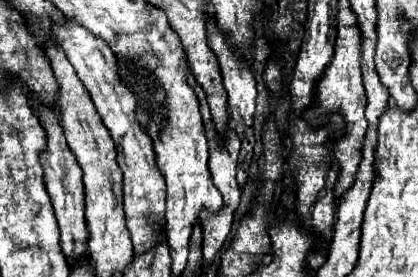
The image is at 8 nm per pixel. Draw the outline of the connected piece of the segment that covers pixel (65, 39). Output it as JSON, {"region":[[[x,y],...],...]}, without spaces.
{"region":[[[66,18],[60,28],[56,28],[56,40],[66,52],[66,58],[74,66],[78,78],[86,86],[86,90],[92,96],[92,102],[108,128],[118,154],[118,166],[124,174],[124,214],[126,214],[126,226],[132,236],[134,244],[134,256],[146,254],[148,250],[156,248],[156,244],[162,242],[164,236],[164,212],[166,212],[166,182],[156,166],[156,154],[152,146],[152,138],[146,136],[146,130],[140,128],[140,124],[134,118],[136,110],[136,96],[132,90],[124,88],[118,70],[116,70],[116,58],[108,44],[100,40],[98,36],[92,36],[80,22]]]}

